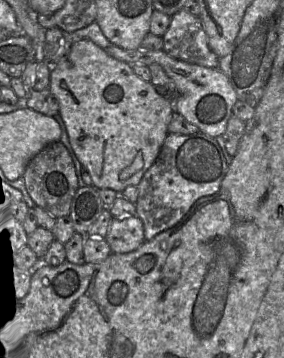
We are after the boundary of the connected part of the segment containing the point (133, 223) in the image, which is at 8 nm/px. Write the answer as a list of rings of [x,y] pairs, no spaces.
[[[137,215],[113,218],[105,237],[112,253],[129,253],[145,241],[142,221]]]

